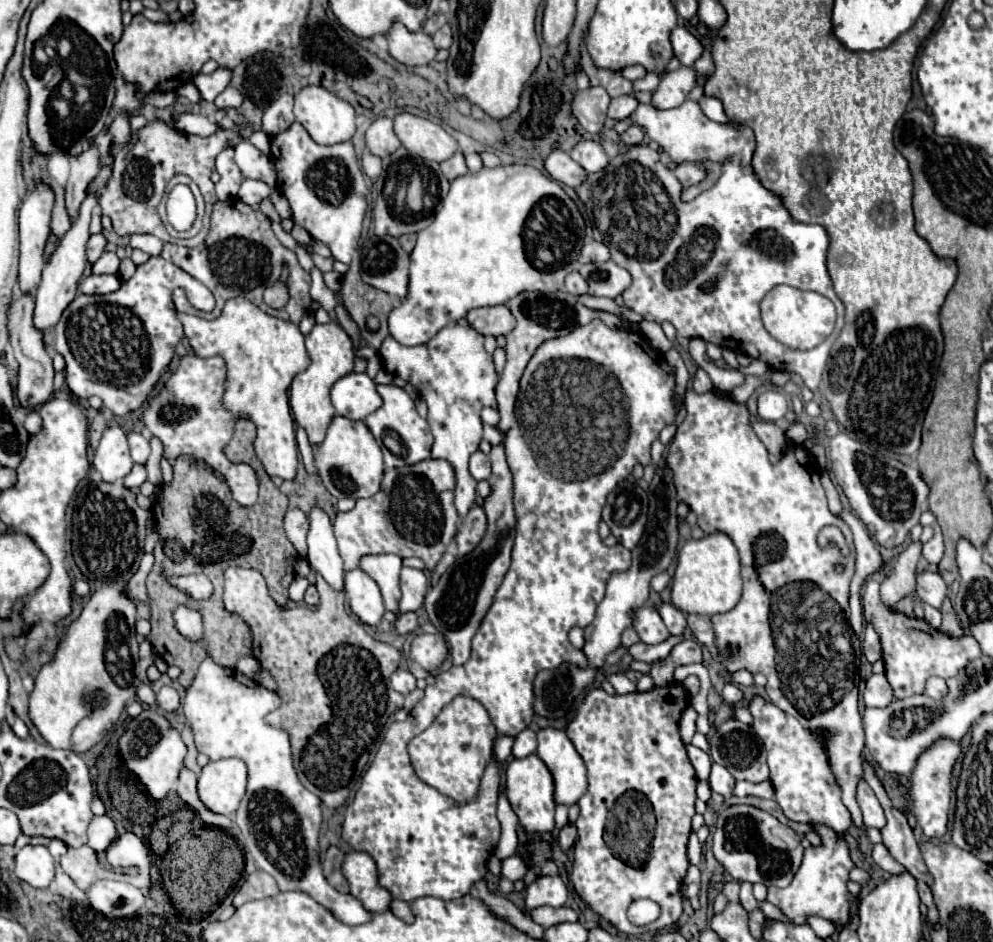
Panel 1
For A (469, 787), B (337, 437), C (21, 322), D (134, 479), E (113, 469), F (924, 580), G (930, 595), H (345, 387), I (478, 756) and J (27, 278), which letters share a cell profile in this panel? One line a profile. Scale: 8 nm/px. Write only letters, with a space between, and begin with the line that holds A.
A I
B
C
D
E
F G
H
J

